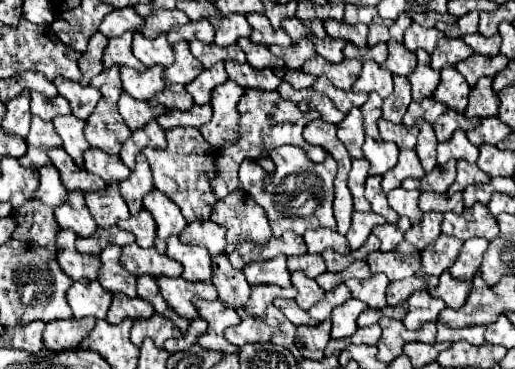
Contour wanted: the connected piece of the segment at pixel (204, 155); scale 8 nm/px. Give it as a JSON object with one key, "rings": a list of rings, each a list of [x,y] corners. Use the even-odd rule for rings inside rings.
{"rings":[[[197,128],[169,130],[165,150],[145,148],[143,154],[151,166],[155,188],[179,206],[185,220],[209,220],[217,204],[217,196],[211,188],[211,180],[215,174],[215,150],[209,148],[209,142],[201,136],[201,132]]]}

